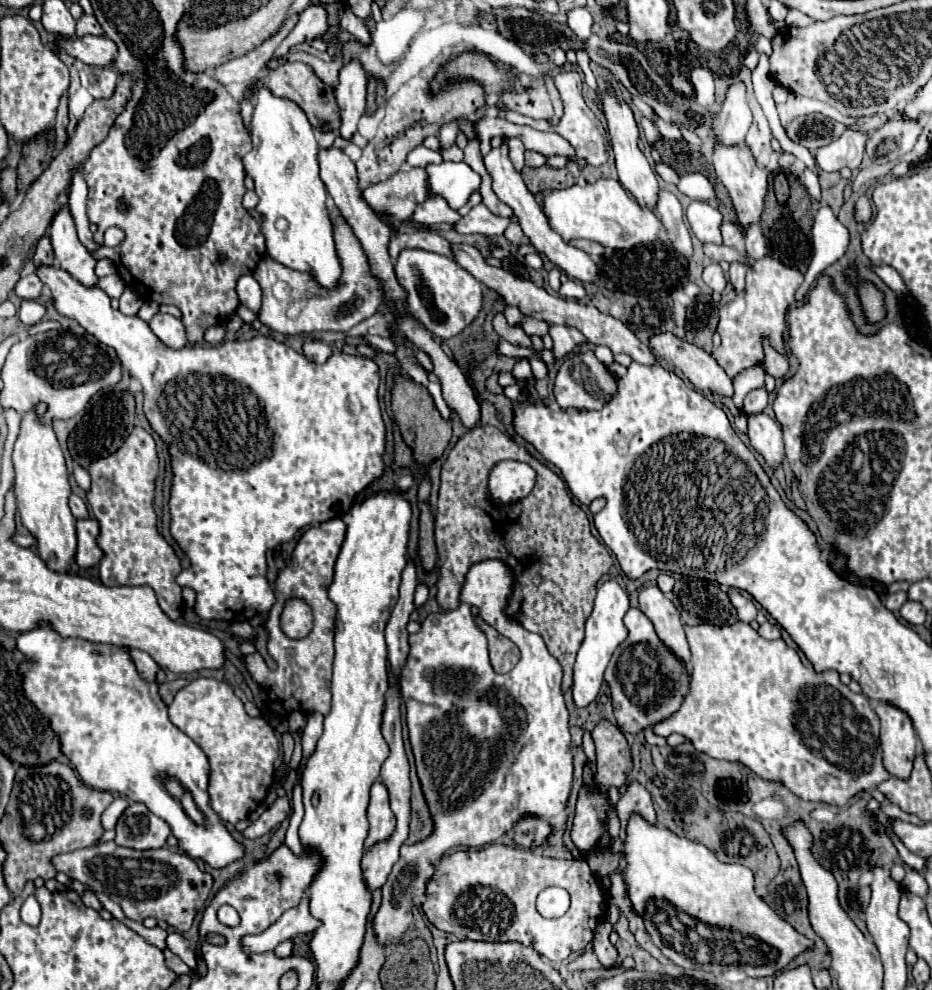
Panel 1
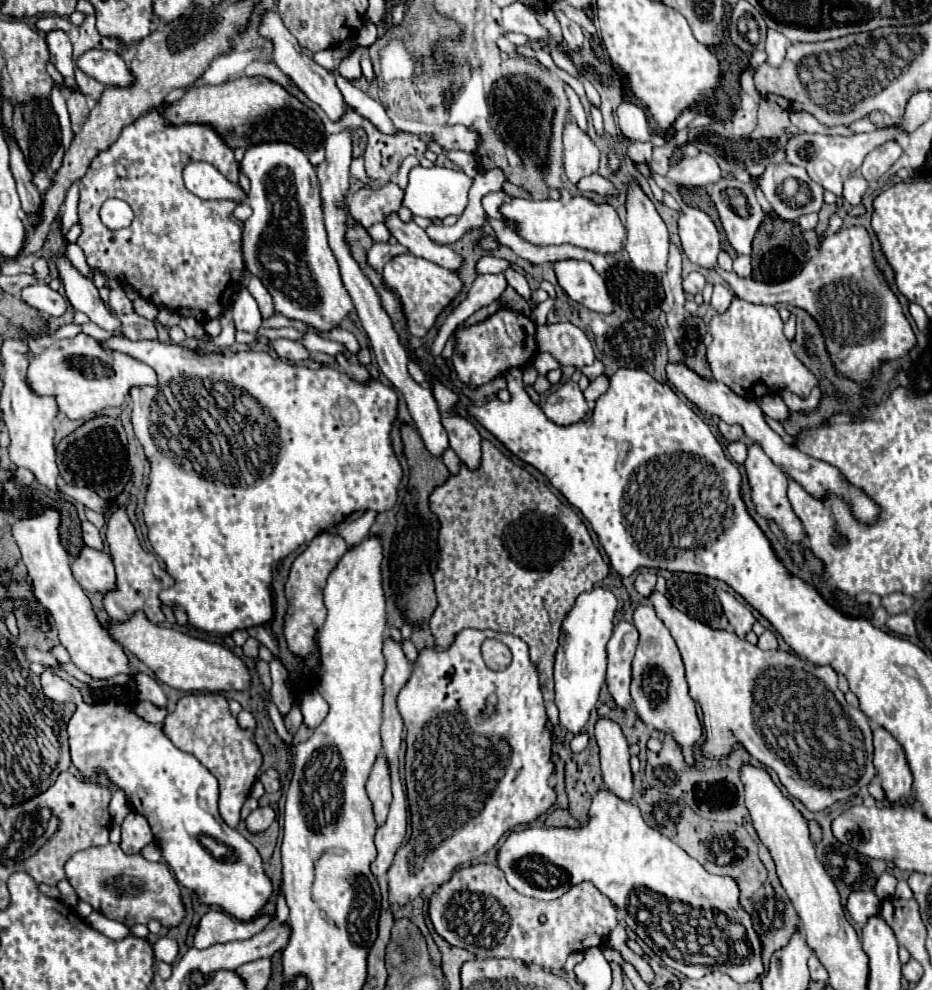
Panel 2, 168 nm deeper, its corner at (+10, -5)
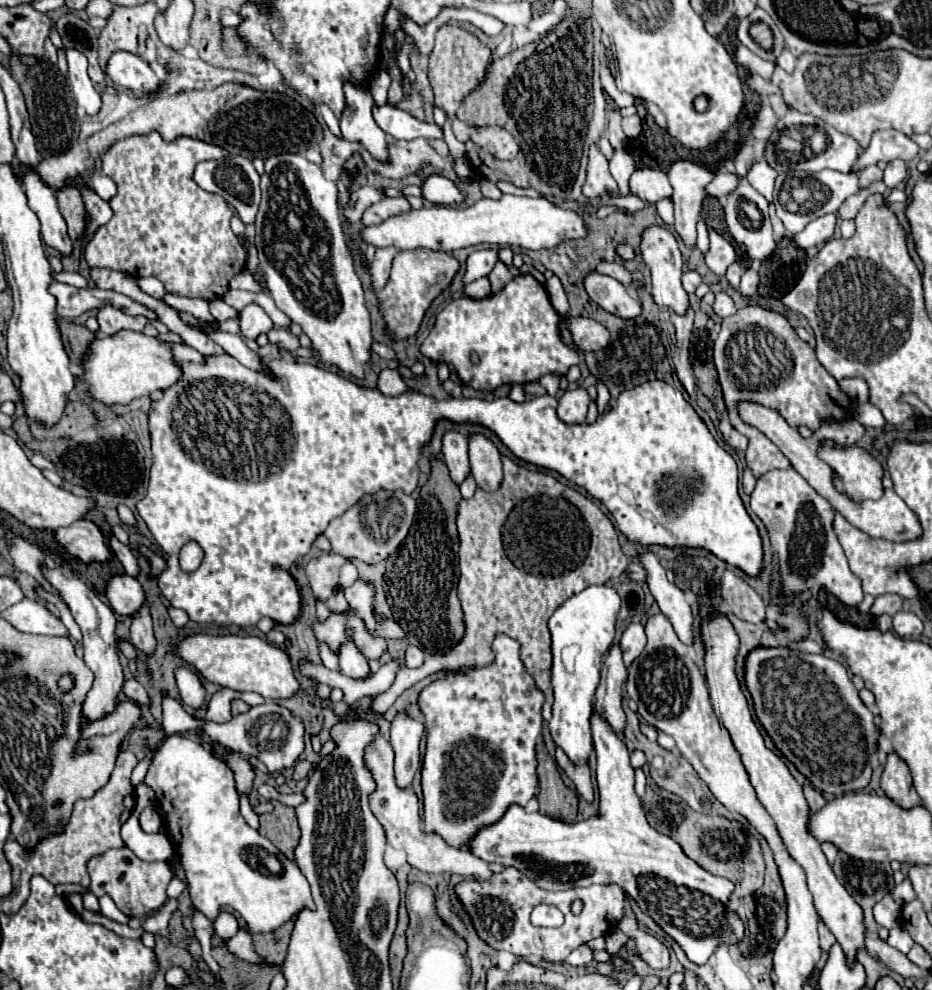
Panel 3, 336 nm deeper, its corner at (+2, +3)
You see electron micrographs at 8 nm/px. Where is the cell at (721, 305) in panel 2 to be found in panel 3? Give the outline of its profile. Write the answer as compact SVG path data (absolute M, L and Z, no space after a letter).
M717 293L717 299L715 299L715 303L713 303L713 313L715 313L717 317L725 319L725 317L733 315L735 311L737 311L737 307L735 307L733 299L731 299L727 293Z

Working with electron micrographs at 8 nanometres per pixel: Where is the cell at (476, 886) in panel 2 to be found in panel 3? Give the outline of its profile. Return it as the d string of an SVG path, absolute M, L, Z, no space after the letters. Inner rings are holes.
M513 867L495 873L489 881L479 881L479 879L461 881L455 889L459 901L463 903L465 911L473 919L477 935L483 941L487 941L495 949L509 951L517 957L537 955L553 963L565 961L565 957L571 951L575 951L579 945L585 945L591 939L615 929L625 911L625 893L619 885L589 885L589 887L577 887L567 891L545 891L537 887L533 879L529 879L527 875L523 875ZM575 899L583 901L581 915L573 915L571 911L571 903ZM541 903L551 903L559 907L565 915L565 923L555 929L533 927L529 915Z

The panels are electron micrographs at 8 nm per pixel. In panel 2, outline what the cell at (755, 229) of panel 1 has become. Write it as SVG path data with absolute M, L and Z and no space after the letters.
M737 257L733 261L733 271L739 275L739 277L749 277L751 275L751 257Z

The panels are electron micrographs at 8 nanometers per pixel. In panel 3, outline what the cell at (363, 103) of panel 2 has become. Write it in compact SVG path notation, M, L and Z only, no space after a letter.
M383 105L383 107L373 107L373 117L377 121L377 125L391 137L395 139L405 139L405 141L411 141L411 139L417 139L417 137L443 137L441 129L435 125L435 123L425 123L425 121L419 121L415 117L411 117L409 113L405 113L403 109L399 107L391 107L391 105Z

